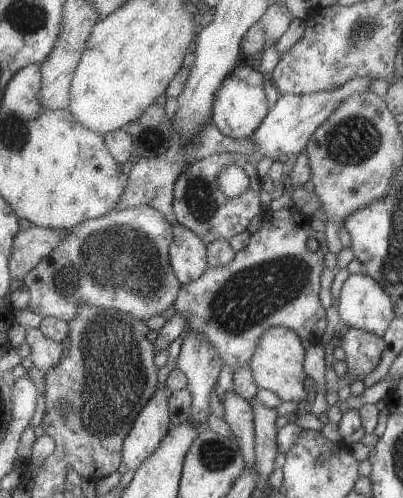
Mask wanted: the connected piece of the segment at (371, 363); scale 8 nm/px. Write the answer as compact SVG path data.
M349 327L341 347L346 353L347 372L352 373L352 379L345 383L351 385L356 380L363 381L364 377L377 367L385 342L376 333Z

